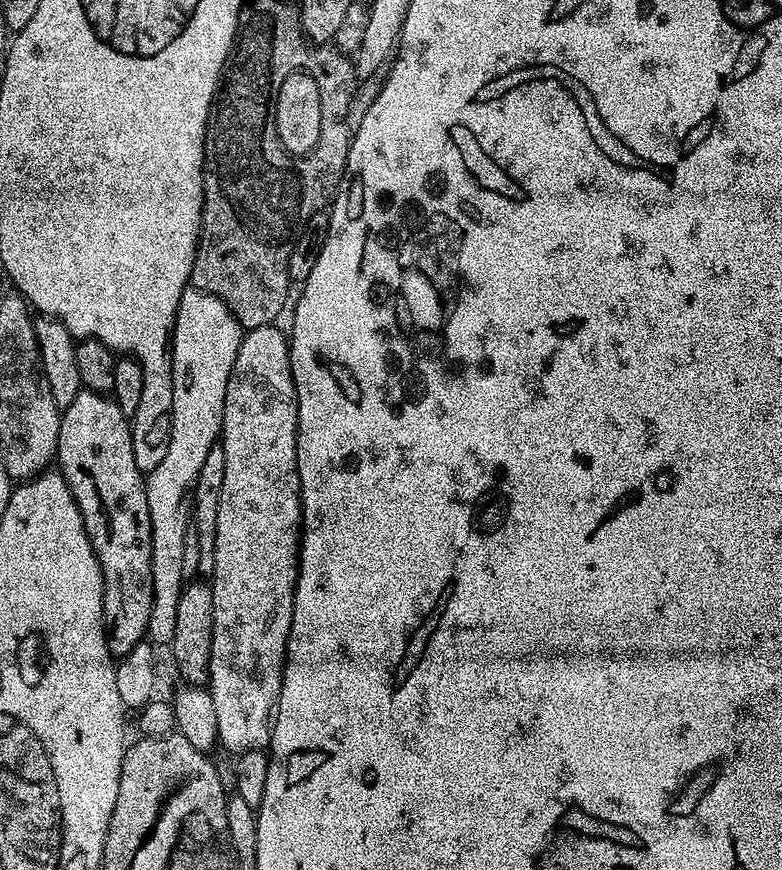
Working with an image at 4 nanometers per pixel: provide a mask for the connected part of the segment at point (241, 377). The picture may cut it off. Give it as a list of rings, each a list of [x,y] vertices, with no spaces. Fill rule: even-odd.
[[[267,324],[245,331],[244,339],[238,346],[234,366],[226,386],[224,417],[220,427],[218,446],[226,454],[226,475],[222,481],[222,498],[218,502],[218,530],[214,538],[214,570],[210,577],[212,585],[212,605],[214,606],[214,626],[212,627],[212,649],[210,650],[210,670],[206,688],[214,702],[214,714],[217,715],[217,738],[219,747],[231,754],[264,750],[272,739],[271,723],[280,697],[280,687],[284,677],[284,655],[288,653],[288,635],[292,625],[296,579],[300,573],[300,546],[302,543],[302,513],[300,510],[300,479],[298,478],[298,458],[296,457],[296,431],[298,430],[298,398],[290,366],[288,346],[290,340],[280,326]]]

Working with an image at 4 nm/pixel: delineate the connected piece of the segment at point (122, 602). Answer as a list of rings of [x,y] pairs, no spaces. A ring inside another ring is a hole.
[[[81,390],[74,402],[62,409],[60,427],[55,463],[74,494],[84,529],[102,570],[108,649],[113,657],[122,658],[145,639],[152,609],[152,531],[144,489],[146,476],[138,470],[138,453],[132,445],[134,429],[111,395],[87,390]]]

